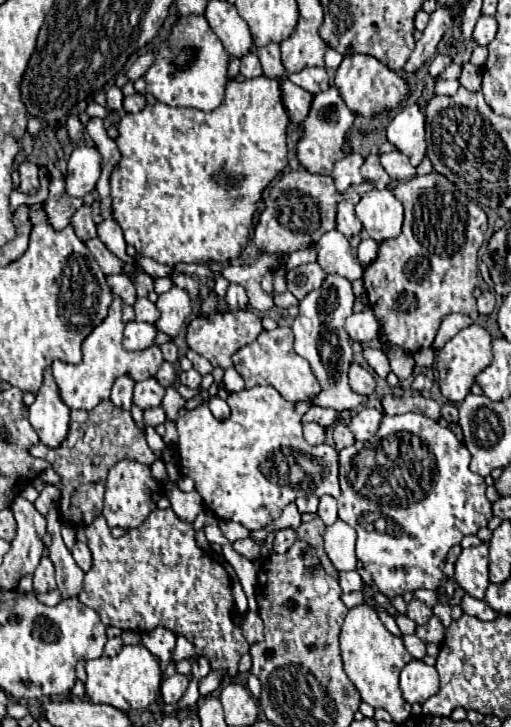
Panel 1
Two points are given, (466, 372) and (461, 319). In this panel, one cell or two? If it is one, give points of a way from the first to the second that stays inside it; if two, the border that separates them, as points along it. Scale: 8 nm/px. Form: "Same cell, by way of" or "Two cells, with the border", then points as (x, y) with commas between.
Two cells, with the border (437, 352), (460, 330), (474, 323)

